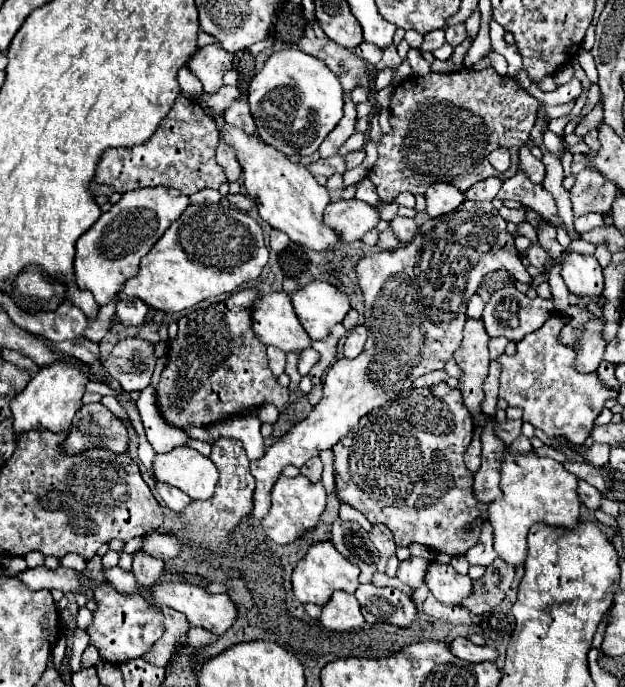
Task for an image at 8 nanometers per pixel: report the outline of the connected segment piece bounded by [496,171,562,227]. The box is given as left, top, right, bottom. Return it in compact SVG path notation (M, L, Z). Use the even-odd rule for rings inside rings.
M518 171L518 175L504 181L504 185L502 185L502 189L496 197L500 201L506 201L506 199L520 201L524 207L530 207L530 209L538 211L550 225L562 227L562 221L558 217L552 193L546 191L542 185L532 183L528 179L528 175L524 175L524 171Z

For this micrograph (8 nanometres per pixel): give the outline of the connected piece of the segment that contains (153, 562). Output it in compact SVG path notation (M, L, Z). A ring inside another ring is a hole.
M136 551L132 557L134 557L132 571L134 571L140 585L150 587L152 583L156 583L160 579L160 573L164 569L164 561L156 559L152 555L144 555L144 551Z

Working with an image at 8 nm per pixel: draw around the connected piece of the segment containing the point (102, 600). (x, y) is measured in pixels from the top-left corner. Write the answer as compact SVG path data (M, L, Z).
M102 583L94 591L94 599L98 601L98 609L94 611L94 619L88 625L90 643L100 651L100 657L108 663L124 663L128 659L136 659L144 655L156 639L164 635L164 615L156 605L150 605L140 595L122 595L114 591L108 583Z

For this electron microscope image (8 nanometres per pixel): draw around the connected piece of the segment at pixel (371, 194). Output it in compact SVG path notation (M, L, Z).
M364 177L364 179L360 179L360 183L358 183L358 191L356 191L356 199L360 199L360 201L366 201L368 205L378 205L378 193L376 193L376 185L368 179L368 177Z

